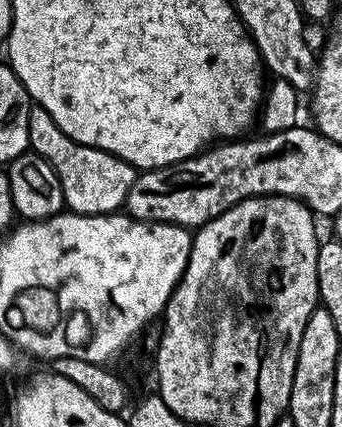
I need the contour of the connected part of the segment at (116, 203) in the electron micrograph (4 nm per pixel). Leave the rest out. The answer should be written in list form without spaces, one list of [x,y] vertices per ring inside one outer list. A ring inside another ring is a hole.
[[[36,106],[30,107],[27,130],[30,149],[44,158],[51,170],[55,170],[68,211],[84,216],[108,216],[124,209],[127,194],[139,175],[138,169],[132,164],[110,152],[75,142],[63,134],[59,126],[55,126],[55,118],[51,118],[47,110]]]

